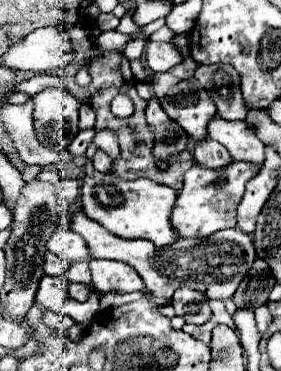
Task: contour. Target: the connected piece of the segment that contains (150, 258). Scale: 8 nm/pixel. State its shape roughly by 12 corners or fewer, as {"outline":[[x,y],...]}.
{"outline":[[81,207],[67,223],[93,259],[129,263],[147,291],[231,299],[255,261],[241,229],[157,249],[107,233]]}

